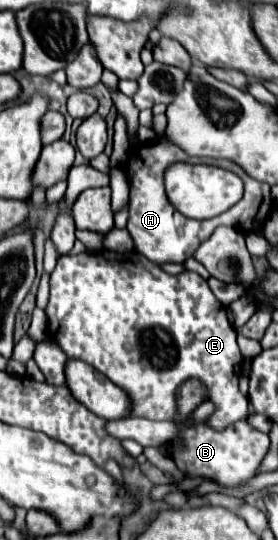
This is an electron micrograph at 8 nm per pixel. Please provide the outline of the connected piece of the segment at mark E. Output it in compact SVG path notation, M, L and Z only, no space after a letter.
M101 250L89 256L87 252L77 256L61 256L49 284L51 298L45 310L49 332L71 360L91 364L127 392L131 398L131 416L147 420L173 420L177 386L189 378L199 378L209 390L209 400L217 406L215 414L207 420L209 426L223 430L229 424L247 418L249 402L239 392L239 380L235 374L243 360L237 346L237 332L227 320L227 308L213 296L207 282L199 274L183 272L171 276L139 252L125 252L119 256L119 252Z

